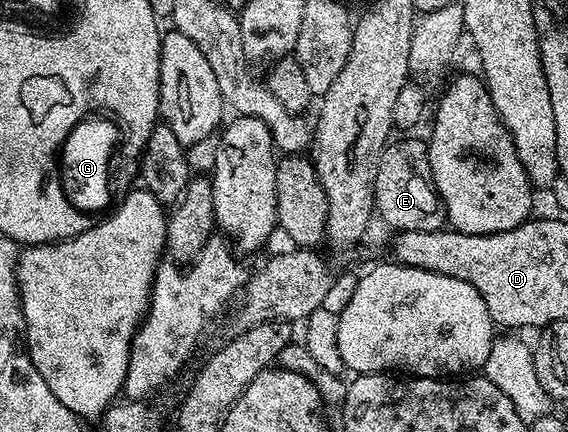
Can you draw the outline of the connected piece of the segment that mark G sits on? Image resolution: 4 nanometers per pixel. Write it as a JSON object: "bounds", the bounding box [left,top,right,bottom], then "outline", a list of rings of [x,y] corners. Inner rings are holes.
{"bounds":[58,117,118,213],"outline":[[[88,117],[64,138],[64,146],[58,156],[60,182],[64,184],[66,197],[78,209],[93,213],[109,210],[108,202],[112,199],[112,191],[108,188],[112,183],[112,154],[118,151],[116,131],[117,124],[111,118]]]}

